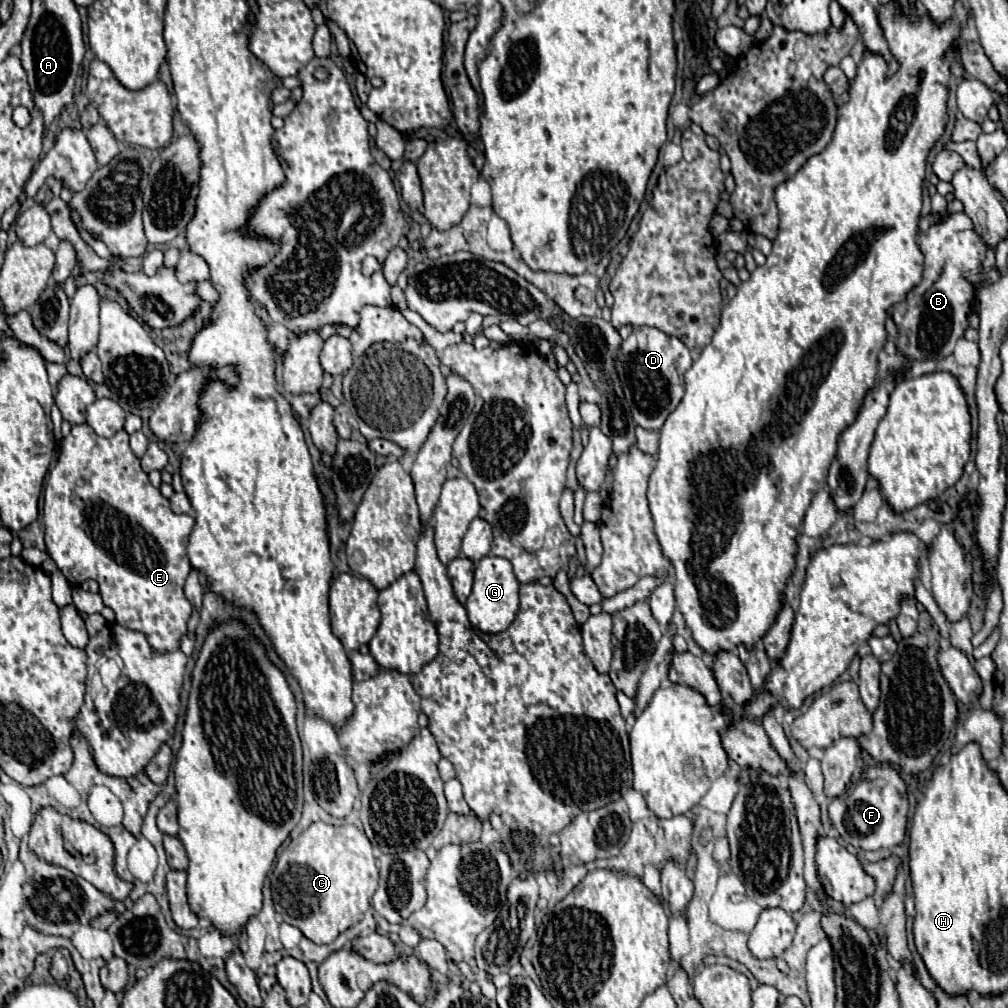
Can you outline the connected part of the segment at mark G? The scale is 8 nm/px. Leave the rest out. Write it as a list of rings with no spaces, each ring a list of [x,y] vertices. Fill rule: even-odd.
[[[485,556],[475,564],[475,582],[473,582],[473,592],[467,598],[465,610],[469,614],[469,620],[475,628],[481,632],[497,634],[503,632],[511,626],[511,622],[517,616],[519,610],[519,580],[515,578],[513,566],[505,558],[497,556]]]

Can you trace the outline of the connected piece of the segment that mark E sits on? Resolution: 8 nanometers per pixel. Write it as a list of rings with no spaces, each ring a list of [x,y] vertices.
[[[87,422],[73,426],[63,442],[61,458],[49,472],[43,524],[47,552],[71,584],[77,586],[87,578],[97,580],[105,606],[113,608],[121,626],[145,632],[149,644],[157,652],[179,648],[179,638],[187,632],[187,620],[193,612],[189,600],[183,596],[183,584],[191,572],[187,542],[195,518],[171,512],[169,500],[151,486],[147,474],[139,466],[139,458],[131,452],[127,432],[121,430],[105,438],[95,434]]]

